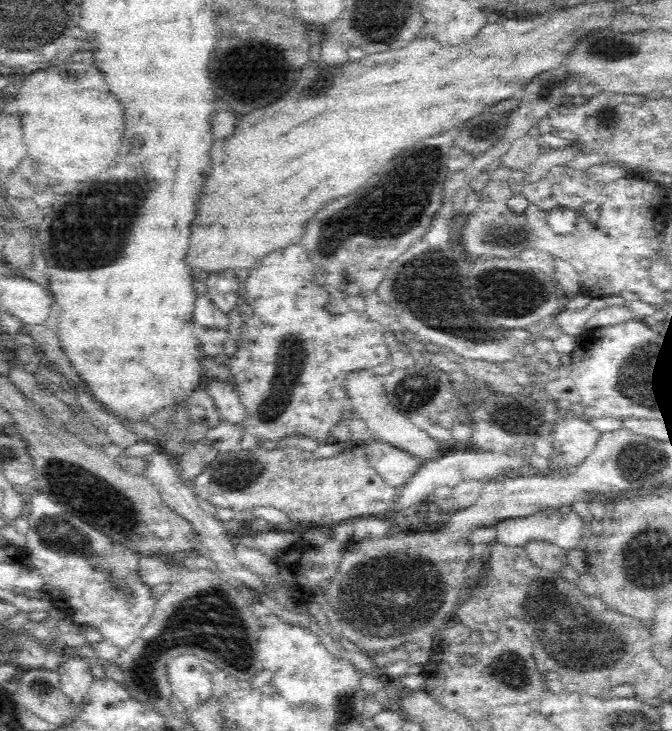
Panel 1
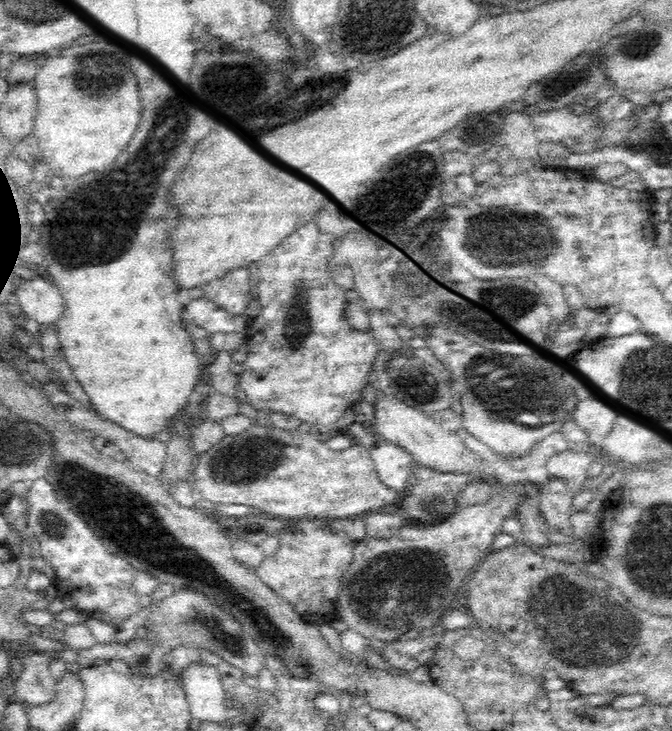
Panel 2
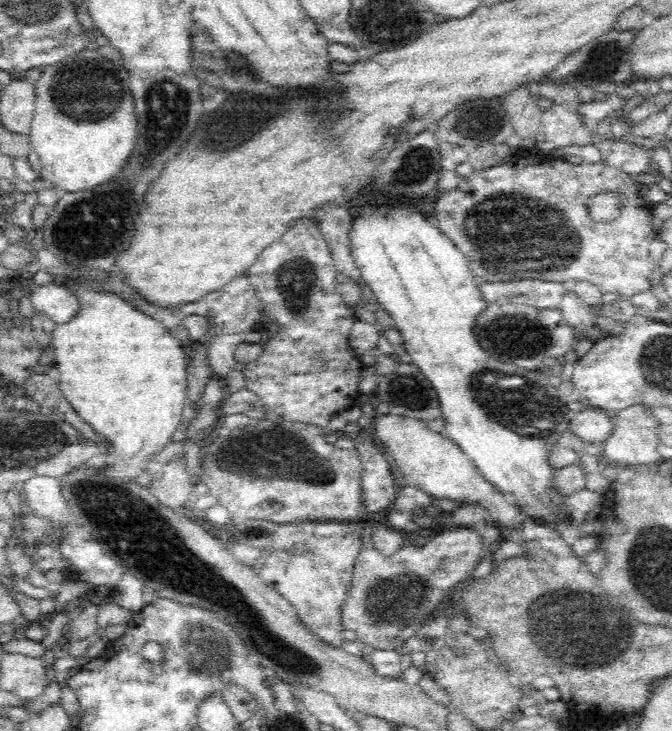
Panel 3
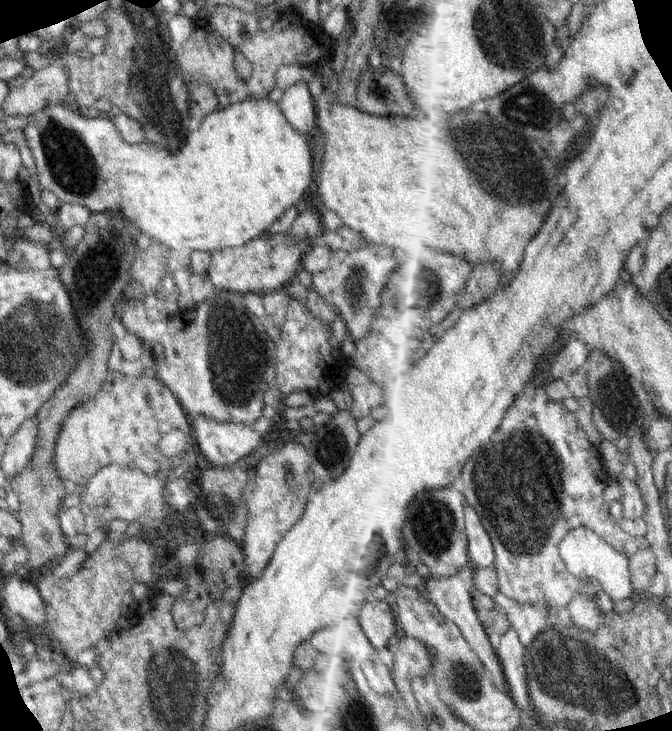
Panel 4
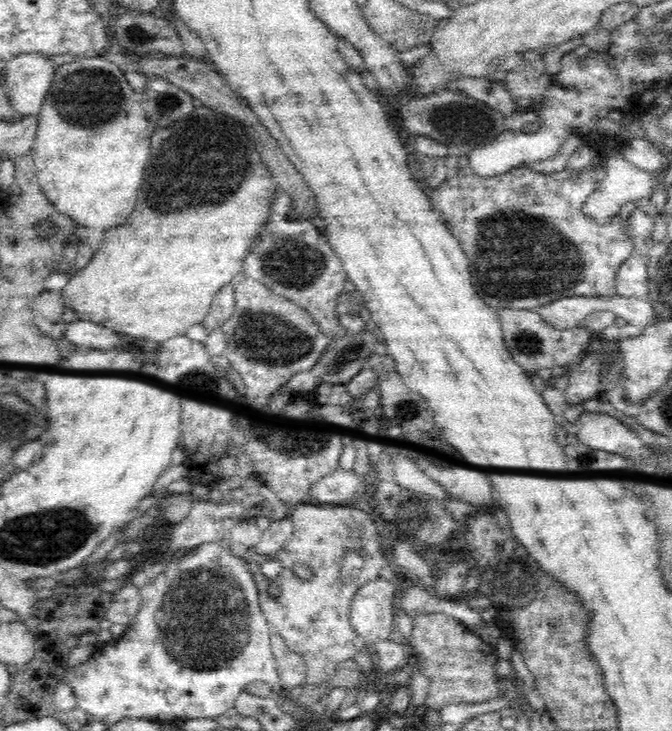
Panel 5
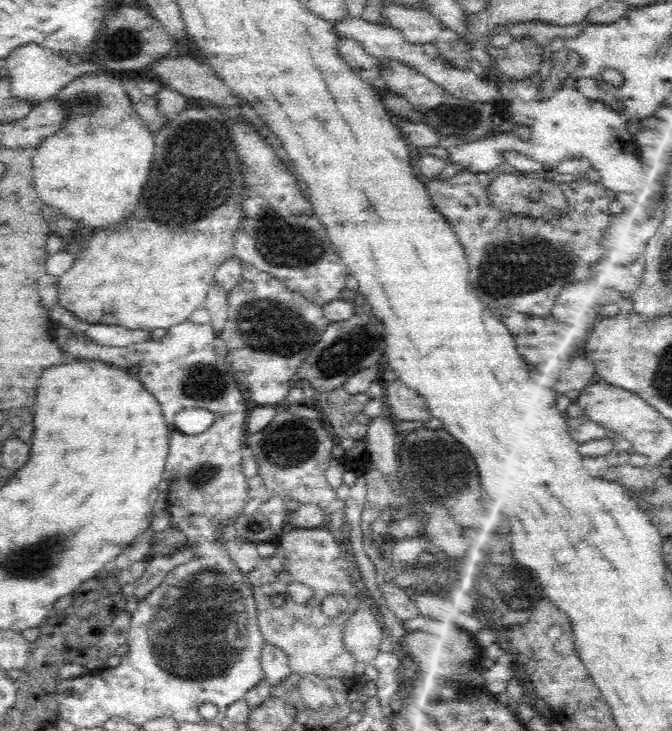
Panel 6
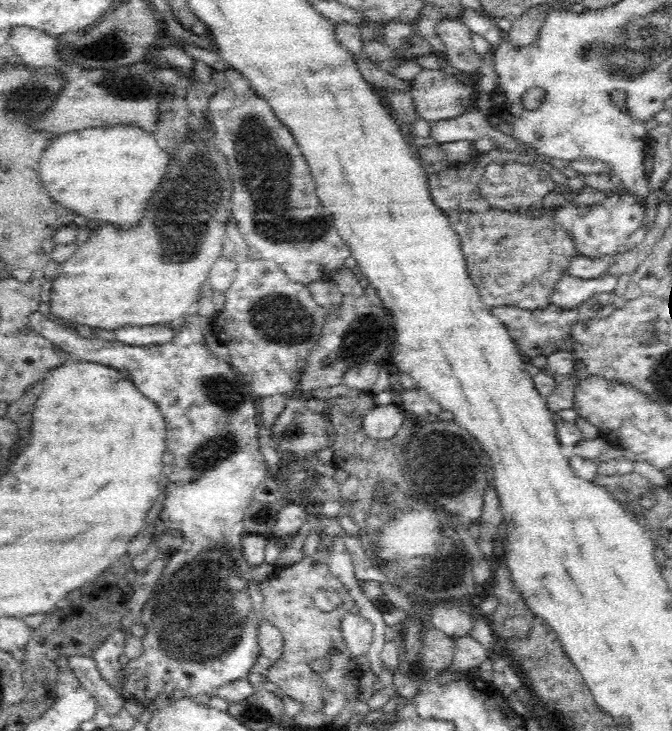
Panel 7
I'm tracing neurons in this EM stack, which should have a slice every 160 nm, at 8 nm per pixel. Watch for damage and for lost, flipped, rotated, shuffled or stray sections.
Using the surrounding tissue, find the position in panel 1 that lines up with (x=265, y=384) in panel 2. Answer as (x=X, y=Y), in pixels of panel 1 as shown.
(x=262, y=388)

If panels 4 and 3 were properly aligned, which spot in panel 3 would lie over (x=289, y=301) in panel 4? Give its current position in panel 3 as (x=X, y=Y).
(x=253, y=384)

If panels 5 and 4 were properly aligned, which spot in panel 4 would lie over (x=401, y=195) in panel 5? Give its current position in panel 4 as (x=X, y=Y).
(x=529, y=358)

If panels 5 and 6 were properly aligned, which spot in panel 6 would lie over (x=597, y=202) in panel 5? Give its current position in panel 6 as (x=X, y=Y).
(x=595, y=200)

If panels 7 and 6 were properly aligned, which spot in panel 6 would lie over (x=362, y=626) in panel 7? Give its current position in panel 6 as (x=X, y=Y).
(x=359, y=633)

